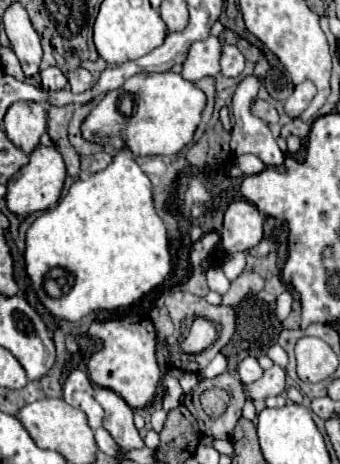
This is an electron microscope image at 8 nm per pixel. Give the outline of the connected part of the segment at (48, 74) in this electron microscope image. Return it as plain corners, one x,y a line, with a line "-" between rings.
56,66
40,70
40,80
42,80
44,90
62,90
62,88
68,86
66,76

